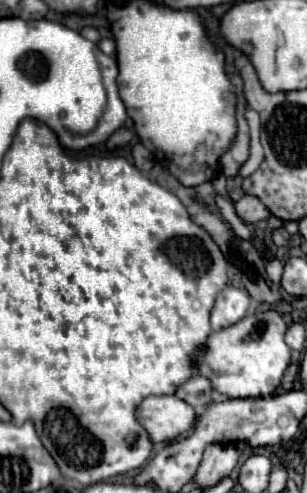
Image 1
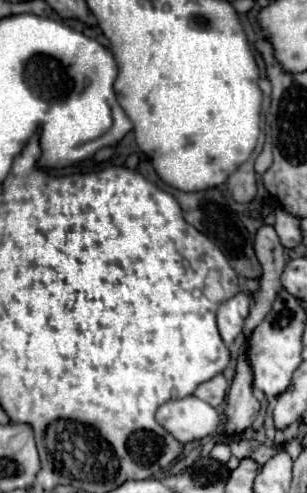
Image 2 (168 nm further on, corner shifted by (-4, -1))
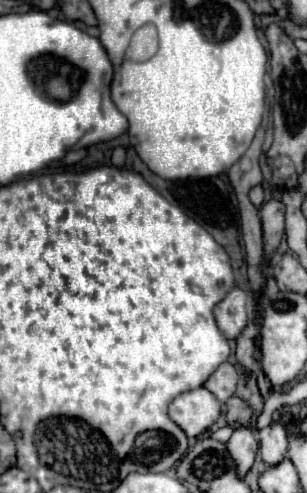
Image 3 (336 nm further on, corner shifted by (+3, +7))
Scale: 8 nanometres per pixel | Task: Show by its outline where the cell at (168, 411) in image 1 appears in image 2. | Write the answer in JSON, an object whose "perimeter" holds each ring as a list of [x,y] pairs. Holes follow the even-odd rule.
{"perimeter":[[[195,396],[165,402],[155,418],[181,444],[213,434],[221,422],[217,410]]]}

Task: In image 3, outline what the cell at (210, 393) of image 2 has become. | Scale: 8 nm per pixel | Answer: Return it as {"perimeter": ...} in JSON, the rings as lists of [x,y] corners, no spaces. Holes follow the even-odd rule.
{"perimeter":[[[224,362],[204,384],[204,388],[208,388],[220,402],[226,402],[234,392],[236,392],[236,384],[238,384],[238,370],[234,368],[234,364]]]}

